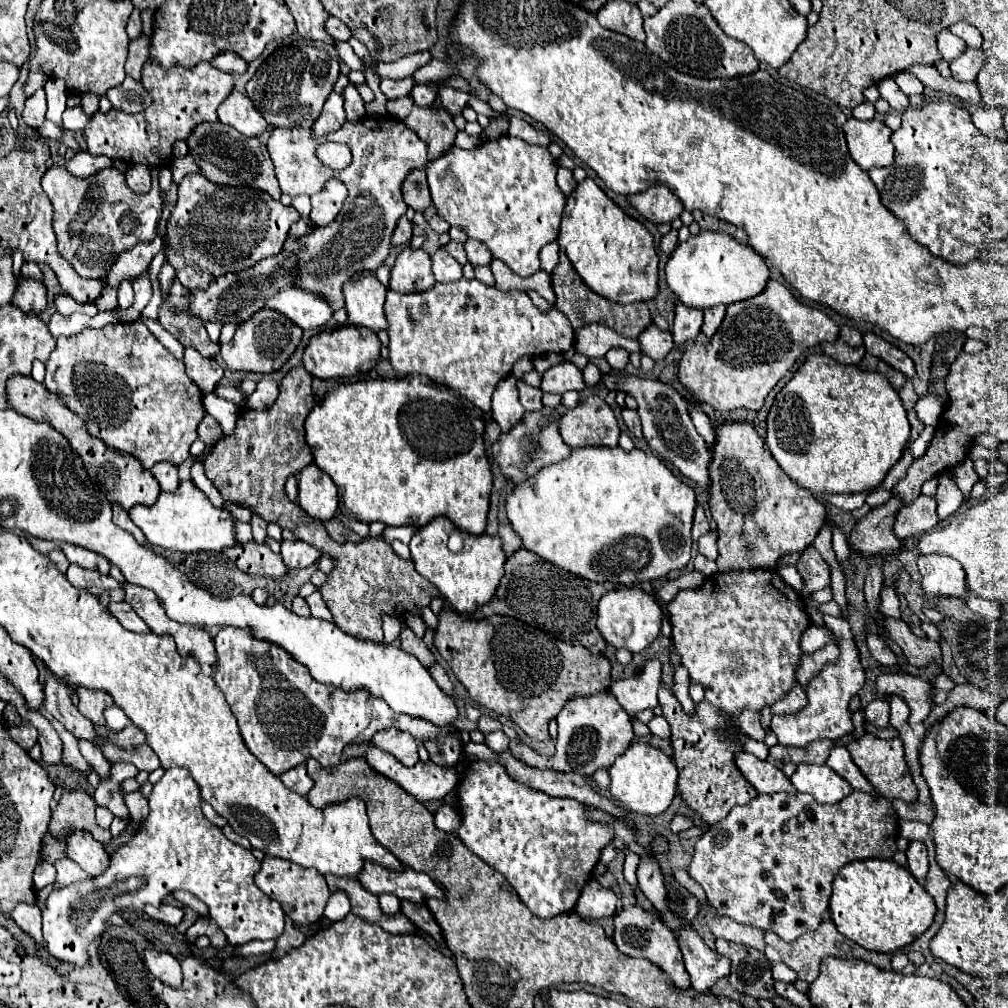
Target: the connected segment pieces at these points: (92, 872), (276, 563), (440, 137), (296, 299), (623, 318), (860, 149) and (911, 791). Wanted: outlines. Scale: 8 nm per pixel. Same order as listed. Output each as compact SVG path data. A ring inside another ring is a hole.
M74 831L66 839L66 853L72 861L76 861L90 877L98 877L108 869L110 855L104 849L104 845L96 839L92 839L90 833L86 831Z
M256 541L250 543L240 543L234 545L232 549L224 549L224 553L236 561L236 565L248 573L248 575L260 575L260 577L270 577L278 579L286 575L286 565L282 563L280 555L274 555L268 545L260 545Z
M412 107L410 115L404 119L404 123L418 133L418 137L428 147L428 163L436 157L442 157L452 149L456 127L452 123L452 117L446 111L434 111L430 107Z
M282 289L264 301L264 309L282 313L300 329L318 329L332 319L330 305L322 297L316 297L314 293L306 293L302 289Z
M560 249L560 263L556 265L556 269L552 273L552 287L554 287L554 293L556 293L556 309L560 309L570 319L574 329L582 329L584 325L598 323L598 325L610 327L612 331L616 331L622 337L636 339L640 335L640 331L646 329L652 323L646 303L618 305L618 303L612 303L612 301L600 297L592 289L588 289L584 285L584 281L580 279L580 275L576 273L576 269L572 267L572 263L570 263L568 255L564 253L564 249Z
M848 119L844 125L846 143L852 159L864 169L872 167L886 167L894 161L894 145L890 143L892 131L876 119L858 121Z
M864 735L858 741L852 741L846 745L850 751L852 761L858 765L858 769L864 773L864 777L874 785L874 789L884 795L886 799L904 799L906 803L914 803L918 799L918 789L912 781L910 769L904 759L904 747L902 741L896 739L880 739L874 735Z

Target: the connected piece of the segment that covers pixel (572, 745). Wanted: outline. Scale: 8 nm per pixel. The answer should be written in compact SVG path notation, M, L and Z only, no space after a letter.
M604 691L590 697L574 697L564 705L564 709L558 715L558 737L556 737L554 757L542 759L540 753L536 753L518 739L512 739L508 749L514 759L522 761L528 767L552 769L564 773L574 771L592 777L596 769L610 767L612 761L616 761L616 757L624 753L624 749L632 743L632 739L634 739L634 731L628 713L622 709L622 705L616 701L616 697L610 691Z

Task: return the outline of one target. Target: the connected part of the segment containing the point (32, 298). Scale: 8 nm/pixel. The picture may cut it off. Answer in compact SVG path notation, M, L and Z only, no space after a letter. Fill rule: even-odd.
M18 277L16 297L12 297L12 305L22 311L44 311L46 309L46 287L42 281L32 281L30 277Z

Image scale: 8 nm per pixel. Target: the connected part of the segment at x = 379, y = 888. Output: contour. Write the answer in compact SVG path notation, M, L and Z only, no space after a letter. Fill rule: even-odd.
M364 861L358 881L370 893L392 893L398 899L408 899L414 903L424 903L424 897L444 897L442 889L426 873L418 873L410 867L404 867L402 871L390 871L374 861Z

